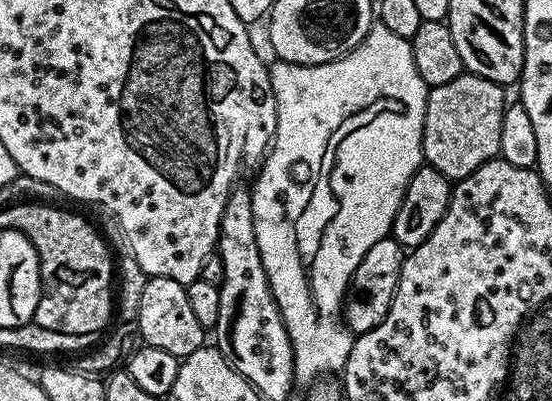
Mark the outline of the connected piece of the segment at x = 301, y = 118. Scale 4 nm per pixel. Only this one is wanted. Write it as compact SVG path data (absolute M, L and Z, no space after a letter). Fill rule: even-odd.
M380 25L370 27L367 37L354 51L332 59L330 63L319 65L303 65L302 63L274 62L269 67L271 89L275 93L277 106L277 135L269 144L268 152L256 172L257 180L251 183L253 197L253 216L255 217L255 241L259 241L259 257L263 259L263 269L271 287L271 293L277 302L279 313L285 322L287 337L293 350L293 377L298 384L309 383L329 377L332 371L344 372L345 362L353 348L354 332L343 322L343 304L345 292L353 279L355 269L363 257L367 257L367 249L375 245L375 241L390 238L395 221L395 213L399 209L399 201L403 201L403 193L411 181L411 177L423 166L421 138L423 137L423 121L425 120L425 100L427 88L423 77L415 69L413 44L408 39L391 33L391 29Z

